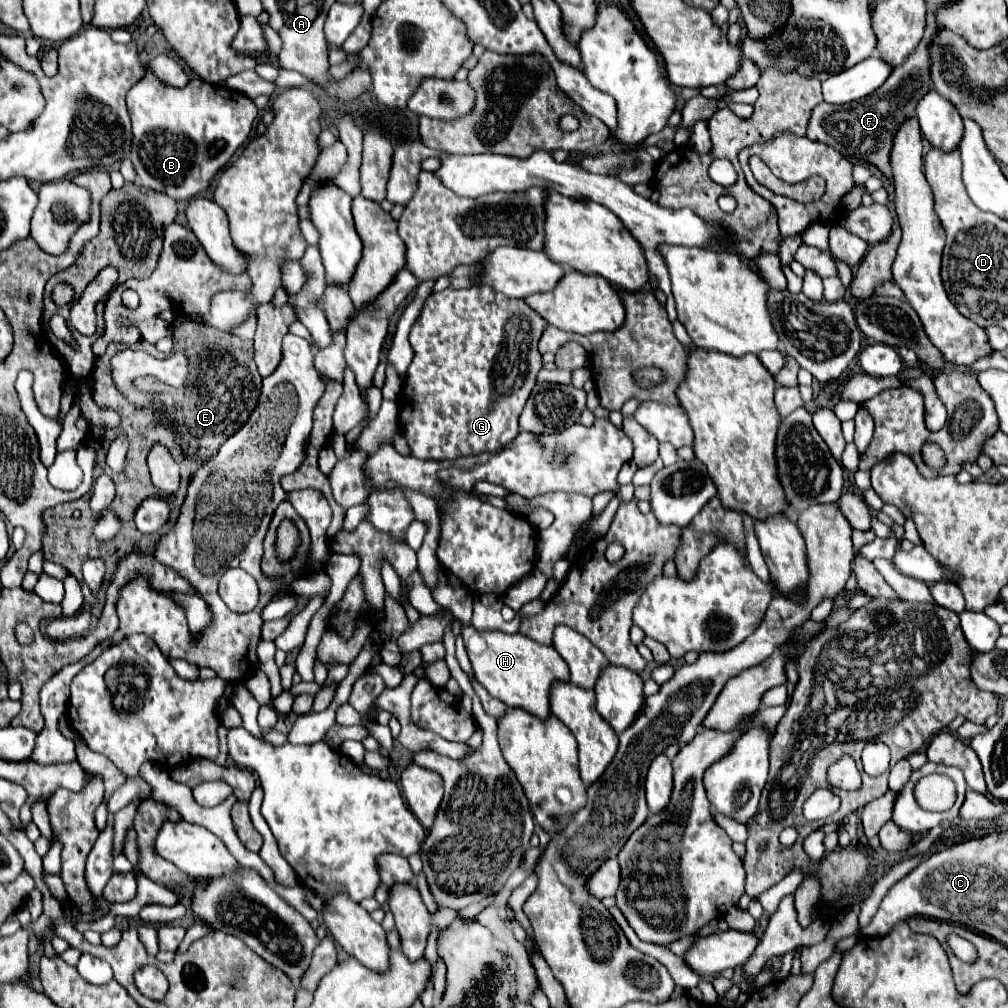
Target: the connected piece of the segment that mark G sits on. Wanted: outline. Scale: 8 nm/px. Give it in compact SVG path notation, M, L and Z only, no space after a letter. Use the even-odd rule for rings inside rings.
M489 287L433 293L411 327L409 343L415 351L415 359L407 371L401 395L397 397L397 407L401 407L399 427L411 455L425 461L459 459L485 451L493 453L513 441L519 433L517 419L541 369L537 341L545 325L545 319L525 305L523 299L509 299Z

